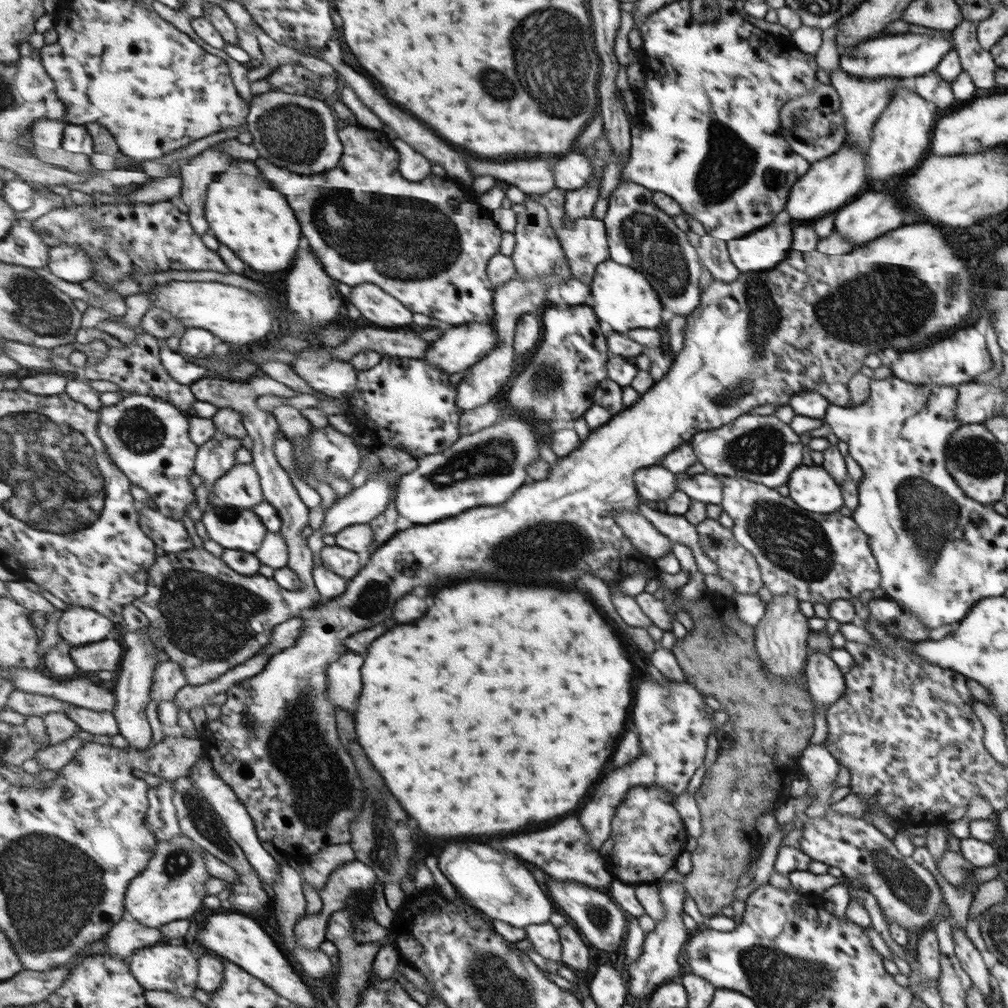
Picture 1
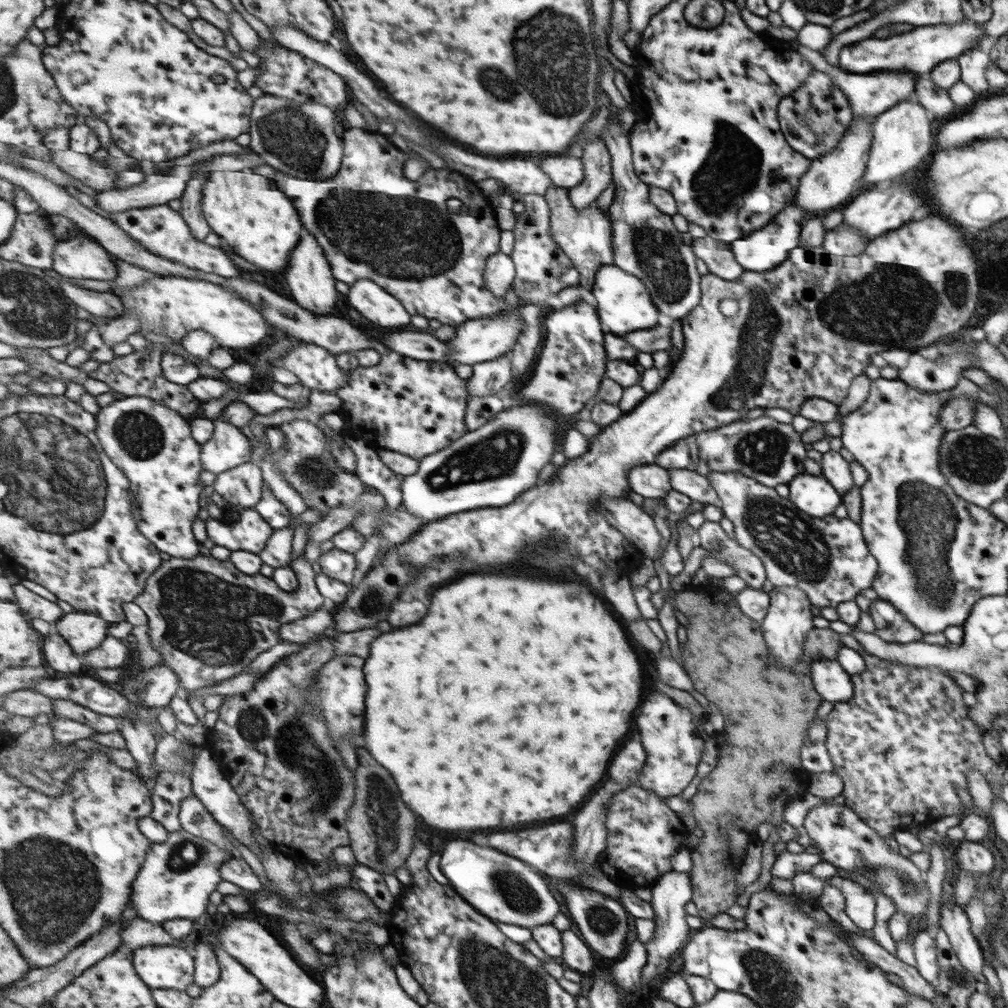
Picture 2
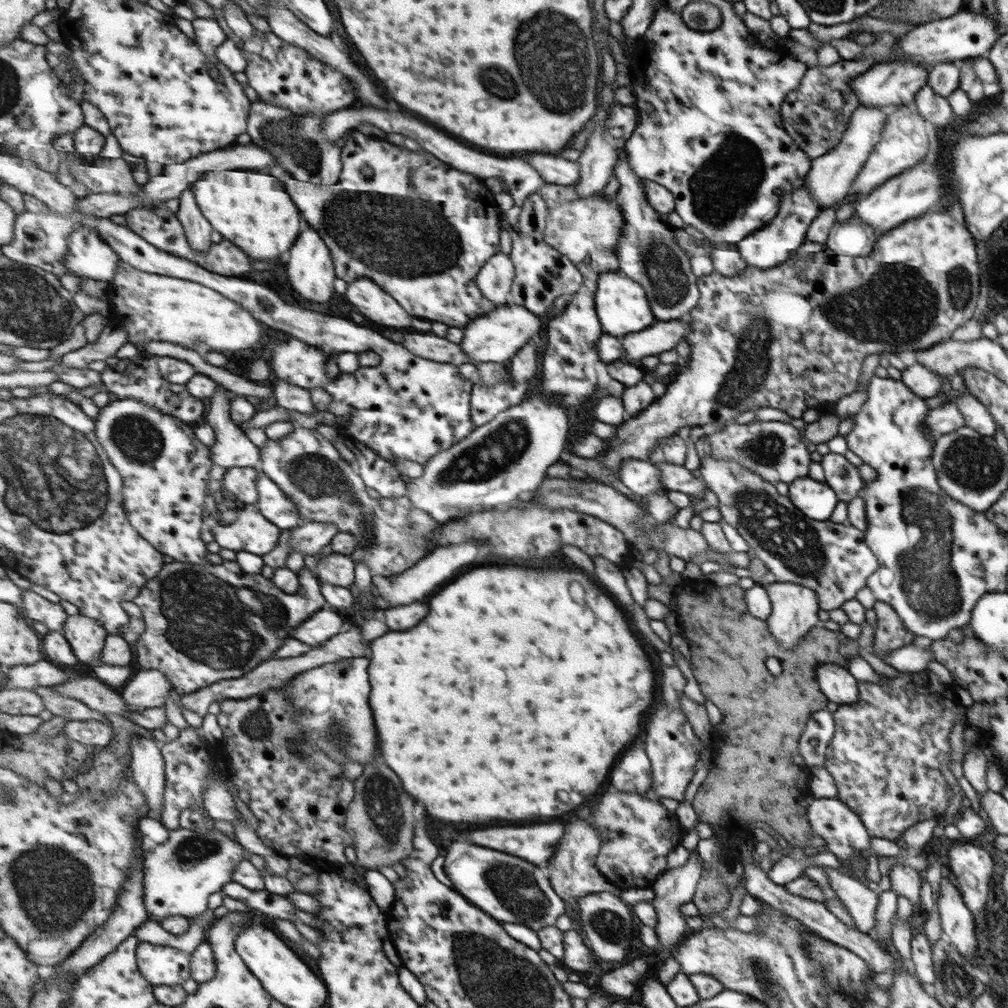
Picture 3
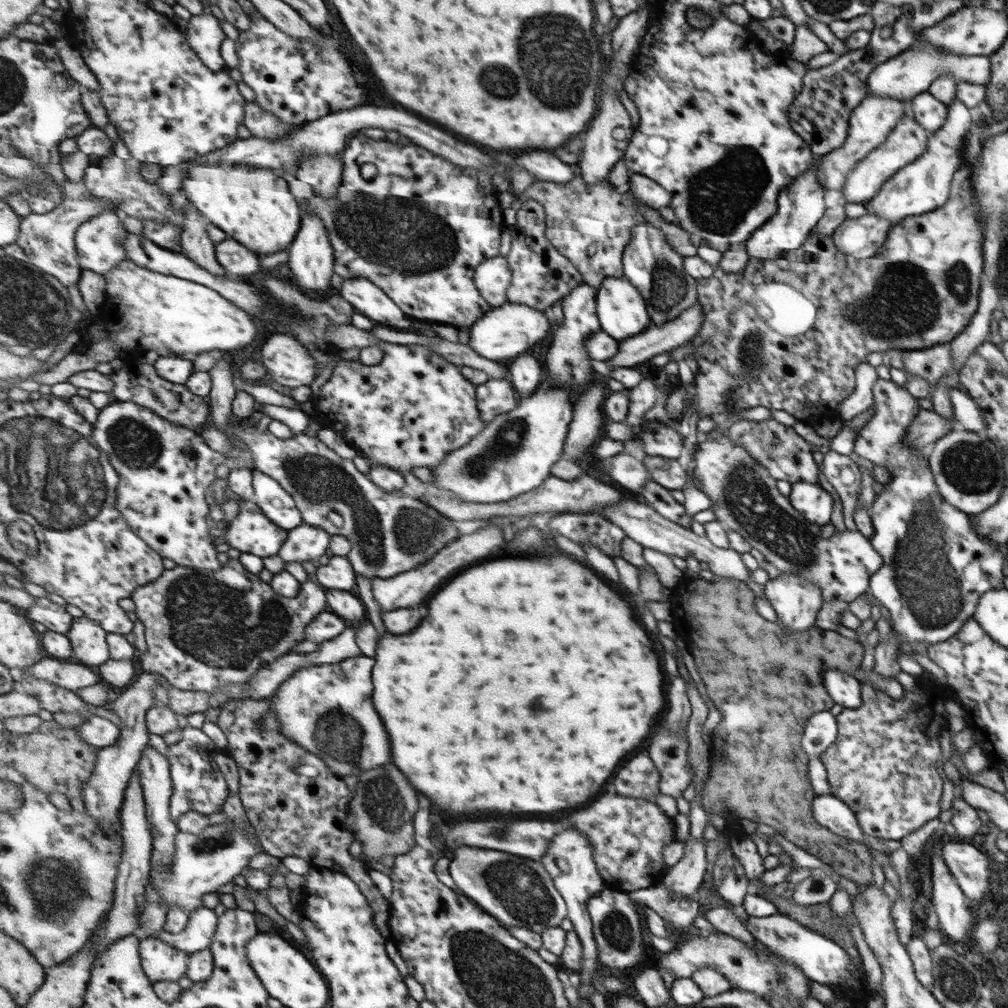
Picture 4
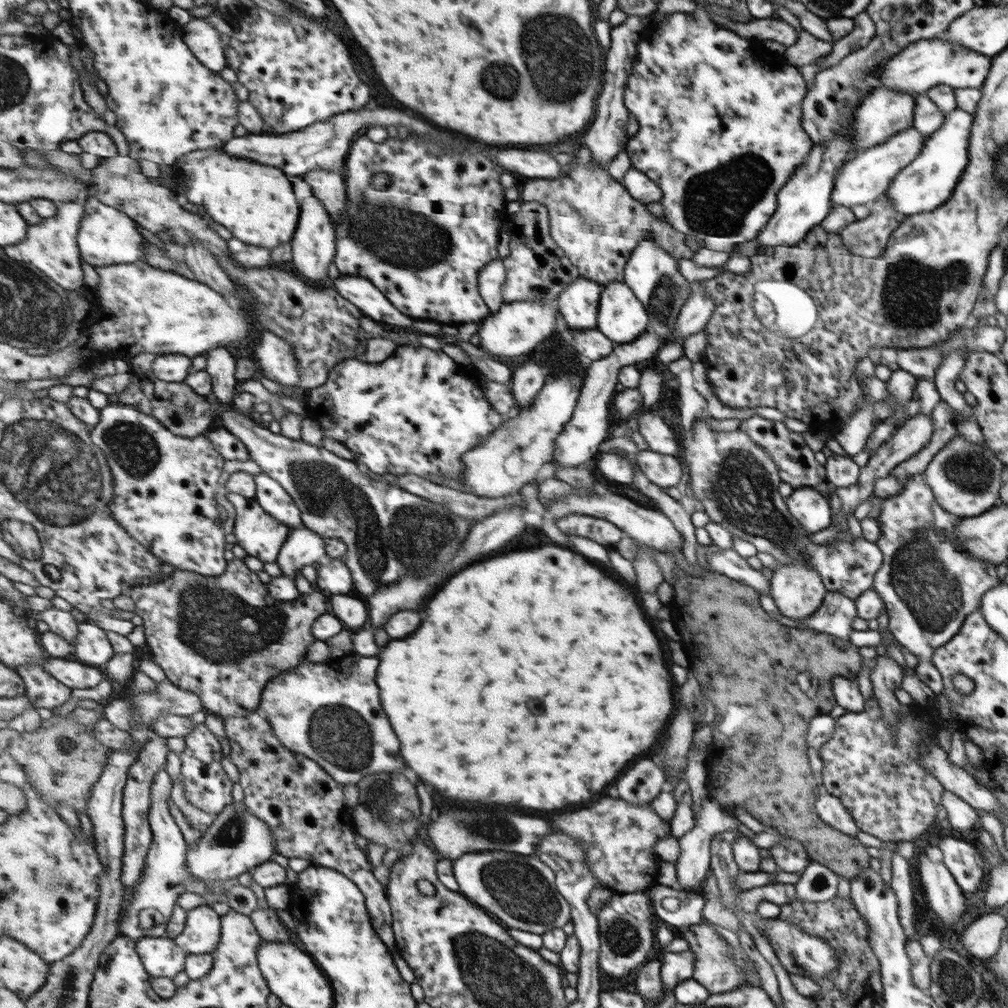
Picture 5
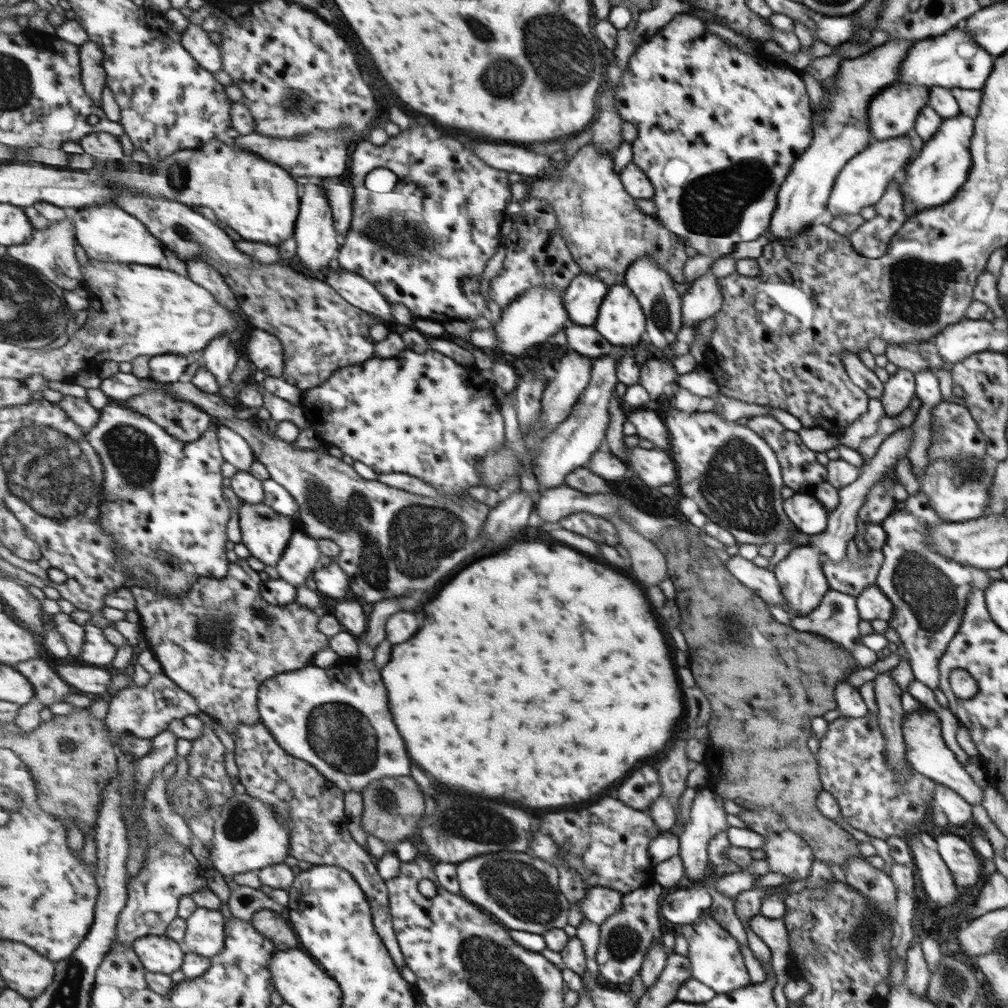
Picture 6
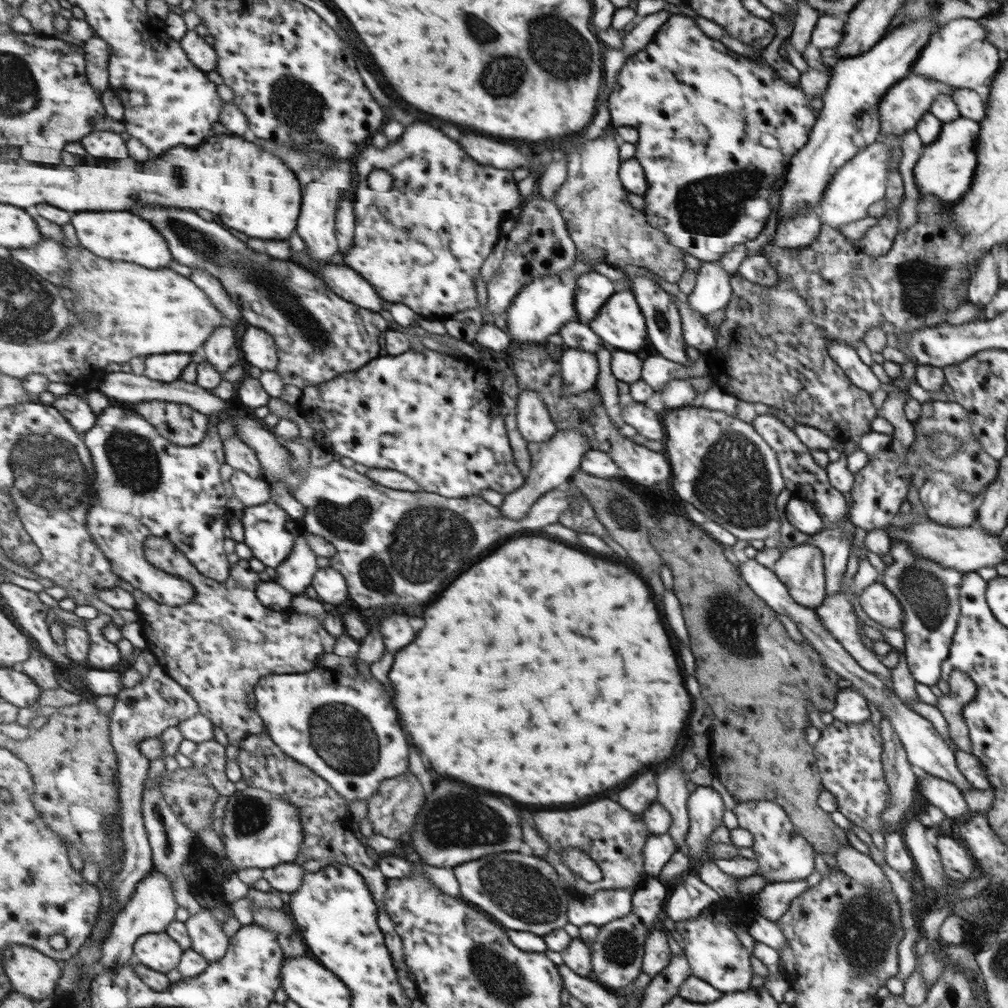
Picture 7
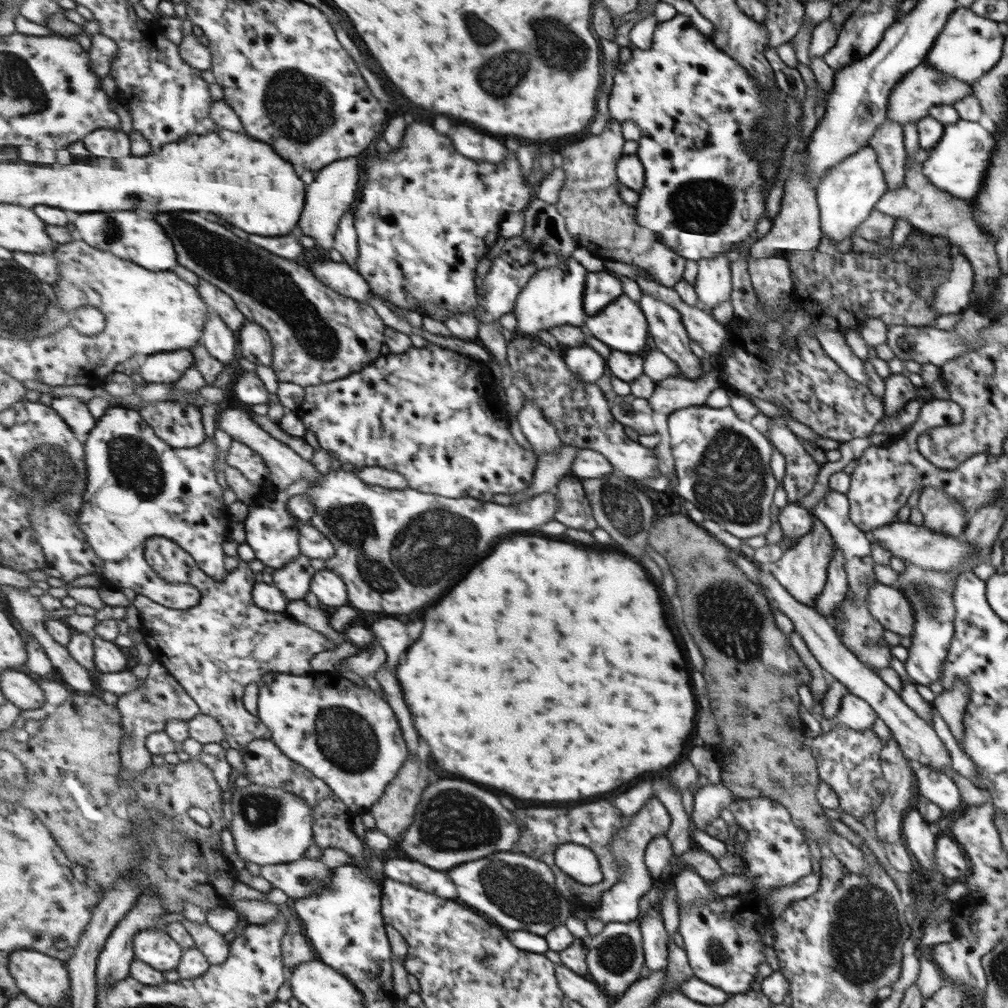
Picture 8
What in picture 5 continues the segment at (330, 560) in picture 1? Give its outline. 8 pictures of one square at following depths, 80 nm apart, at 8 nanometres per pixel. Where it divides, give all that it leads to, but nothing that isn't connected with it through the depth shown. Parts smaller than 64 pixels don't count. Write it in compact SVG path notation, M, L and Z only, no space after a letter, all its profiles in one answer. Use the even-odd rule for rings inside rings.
M341 558L334 559L328 566L317 566L317 573L316 586L328 596L355 593L355 581L353 581L351 568L345 565Z

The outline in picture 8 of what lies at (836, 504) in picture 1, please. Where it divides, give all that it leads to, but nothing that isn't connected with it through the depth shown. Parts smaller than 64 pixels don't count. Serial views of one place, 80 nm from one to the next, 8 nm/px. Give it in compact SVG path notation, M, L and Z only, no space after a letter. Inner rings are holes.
M787 503L783 508L778 509L777 515L782 532L781 543L784 545L785 550L793 545L791 540L785 540L785 536L800 539L813 528L813 515L811 515L811 511L799 507L797 503Z

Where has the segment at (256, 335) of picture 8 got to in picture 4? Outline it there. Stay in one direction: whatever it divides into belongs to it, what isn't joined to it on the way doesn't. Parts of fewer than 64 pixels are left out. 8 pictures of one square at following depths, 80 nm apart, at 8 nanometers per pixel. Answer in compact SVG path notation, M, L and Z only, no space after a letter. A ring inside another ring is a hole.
M285 332L268 338L261 349L262 364L268 370L269 379L289 388L311 386L318 375L317 361L311 357L309 350L297 340L293 334L285 336Z

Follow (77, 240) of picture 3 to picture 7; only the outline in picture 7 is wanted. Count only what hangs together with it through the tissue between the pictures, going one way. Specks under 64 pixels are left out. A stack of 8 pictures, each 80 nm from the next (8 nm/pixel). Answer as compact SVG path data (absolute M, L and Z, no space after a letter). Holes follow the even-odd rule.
M133 211L79 212L73 214L70 224L75 228L81 244L97 253L97 256L134 262L145 268L165 268L173 262L174 256L168 240L155 225Z

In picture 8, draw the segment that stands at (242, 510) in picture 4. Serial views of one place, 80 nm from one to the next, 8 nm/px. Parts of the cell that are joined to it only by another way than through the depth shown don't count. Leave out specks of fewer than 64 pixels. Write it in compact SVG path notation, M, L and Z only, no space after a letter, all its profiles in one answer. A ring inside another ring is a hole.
M302 478L293 486L289 486L288 489L277 490L273 499L267 500L259 507L249 508L249 515L244 521L246 544L254 551L256 559L261 560L267 567L274 570L283 569L302 554L300 550L300 522L291 515L291 511L287 511L287 507L292 496L306 494L310 487L308 480Z

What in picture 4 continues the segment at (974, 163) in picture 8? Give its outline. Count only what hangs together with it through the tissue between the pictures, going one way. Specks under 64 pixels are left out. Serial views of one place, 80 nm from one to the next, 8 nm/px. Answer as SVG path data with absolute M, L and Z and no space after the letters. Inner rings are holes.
M953 98L951 105L947 107L945 122L933 131L933 136L929 138L929 150L888 179L888 182L880 187L878 194L864 204L866 212L873 213L873 216L881 220L887 220L893 226L907 217L925 215L925 212L937 206L943 206L945 200L950 197L949 191L959 173L957 168L961 164L963 138L967 136L969 122L971 122L970 111L961 104L961 101Z

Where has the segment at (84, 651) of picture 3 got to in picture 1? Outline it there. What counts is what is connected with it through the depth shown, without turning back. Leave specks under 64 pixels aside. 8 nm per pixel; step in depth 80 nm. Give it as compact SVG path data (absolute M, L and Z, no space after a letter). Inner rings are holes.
M67 605L59 622L61 637L73 647L101 642L111 630L115 631L115 624L107 616L79 605Z

